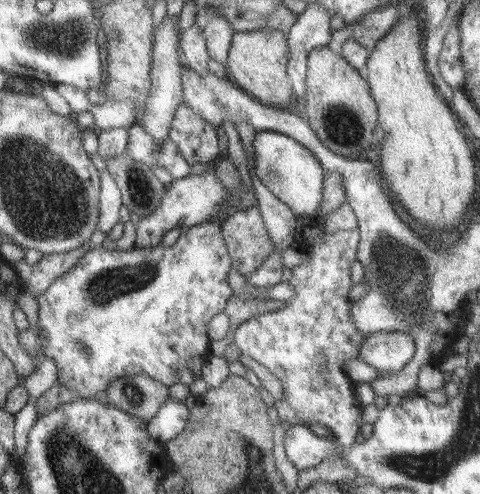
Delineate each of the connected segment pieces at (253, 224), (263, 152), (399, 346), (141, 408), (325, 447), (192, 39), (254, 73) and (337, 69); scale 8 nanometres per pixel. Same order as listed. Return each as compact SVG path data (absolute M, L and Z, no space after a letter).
M257 207L230 214L221 224L221 233L232 257L232 269L243 276L256 272L268 263L275 249Z
M257 131L254 146L255 176L267 186L275 197L298 215L314 217L323 197L323 168L317 158L303 144L274 131Z
M377 332L367 335L359 348L359 358L379 374L400 372L412 362L415 342L407 332Z
M124 375L105 390L109 405L146 422L169 399L169 387L148 375Z
M292 425L285 430L284 449L286 457L298 471L306 471L325 458L335 456L336 444L317 436L316 432L309 430L307 426Z
M194 23L184 29L179 35L180 44L184 56L188 62L188 68L200 77L206 77L209 71L211 58L207 49L206 39L200 27Z
M268 28L256 32L235 31L228 53L226 71L234 84L263 105L293 109L296 104L287 74L288 59L286 33Z
M329 46L312 49L306 61L306 104L298 107L303 117L308 120L318 138L336 154L358 156L366 146L372 145L370 138L375 138L374 128L378 120L378 107L364 75L352 68L347 60Z

